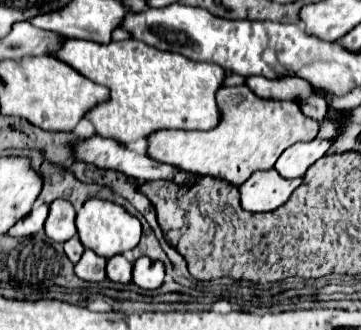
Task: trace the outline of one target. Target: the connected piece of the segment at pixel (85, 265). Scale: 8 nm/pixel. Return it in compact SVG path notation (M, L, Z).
M84 251L82 259L76 263L74 271L84 281L90 281L90 283L104 281L106 279L106 259L96 255L94 251Z

